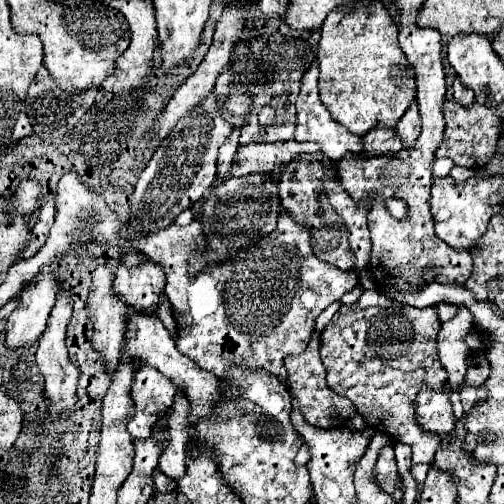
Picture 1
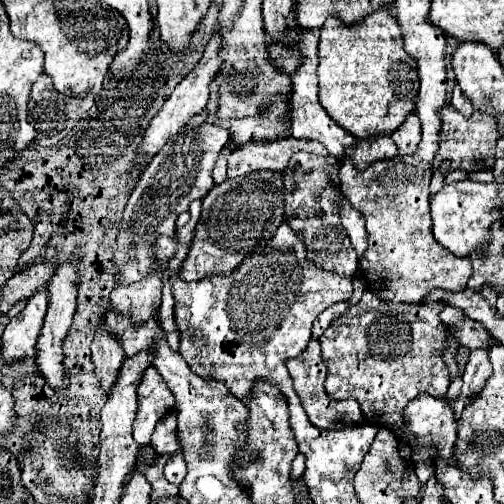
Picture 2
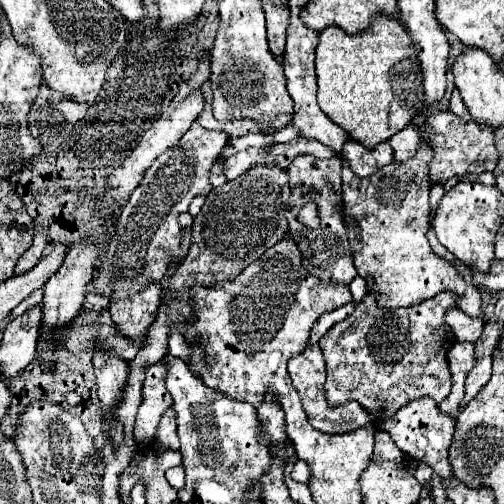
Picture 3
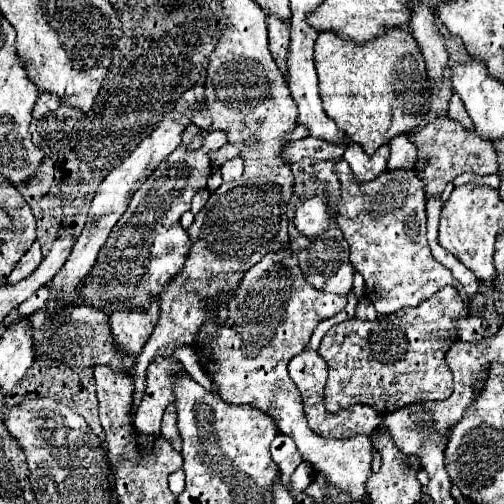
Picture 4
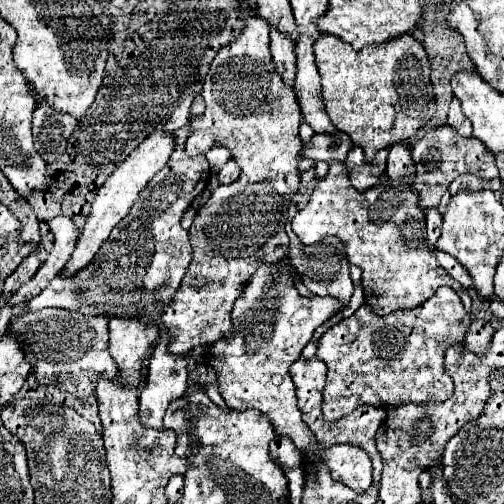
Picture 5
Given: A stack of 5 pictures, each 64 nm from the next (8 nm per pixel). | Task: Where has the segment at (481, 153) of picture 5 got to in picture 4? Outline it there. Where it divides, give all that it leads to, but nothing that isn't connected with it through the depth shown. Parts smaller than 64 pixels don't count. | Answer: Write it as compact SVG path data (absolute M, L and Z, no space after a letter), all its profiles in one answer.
M438 116L432 122L428 122L424 128L420 128L414 134L414 144L418 146L418 172L424 178L426 196L438 196L442 194L444 186L452 182L462 172L472 174L498 174L498 162L496 162L496 150L492 142L480 134L474 132L474 128L464 128L456 120L450 120L448 116Z

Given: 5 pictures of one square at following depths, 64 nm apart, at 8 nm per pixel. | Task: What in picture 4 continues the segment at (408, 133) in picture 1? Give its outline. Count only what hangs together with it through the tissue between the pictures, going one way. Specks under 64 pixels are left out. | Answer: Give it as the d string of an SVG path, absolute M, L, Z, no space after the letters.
M400 134L390 140L390 160L388 168L412 168L416 164L416 144L412 142L412 134Z

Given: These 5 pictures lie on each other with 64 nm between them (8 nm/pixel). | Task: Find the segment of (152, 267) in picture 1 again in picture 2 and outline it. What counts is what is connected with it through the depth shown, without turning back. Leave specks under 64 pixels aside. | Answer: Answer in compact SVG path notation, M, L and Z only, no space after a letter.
M150 272L140 282L132 282L132 284L118 282L110 292L114 312L128 314L136 322L150 320L152 316L156 316L160 308L160 298L162 298L160 272Z

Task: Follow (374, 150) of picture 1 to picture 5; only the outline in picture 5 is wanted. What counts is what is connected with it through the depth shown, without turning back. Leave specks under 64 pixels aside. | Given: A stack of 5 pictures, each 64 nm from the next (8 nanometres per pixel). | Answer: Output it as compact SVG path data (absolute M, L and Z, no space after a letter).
M352 146L344 162L348 168L348 176L352 180L352 186L356 186L356 190L360 192L372 188L386 170L386 158L388 158L388 148L382 148L376 152L372 162L366 162L362 150L358 146Z

